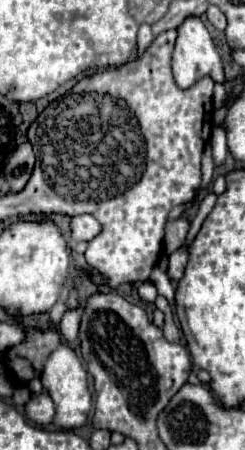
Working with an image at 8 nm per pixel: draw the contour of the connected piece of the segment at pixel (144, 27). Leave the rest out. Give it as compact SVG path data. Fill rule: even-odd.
M141 24L139 26L139 36L137 36L137 44L139 44L139 54L145 52L145 48L149 48L149 44L153 42L153 34L151 34L151 26L149 24Z

